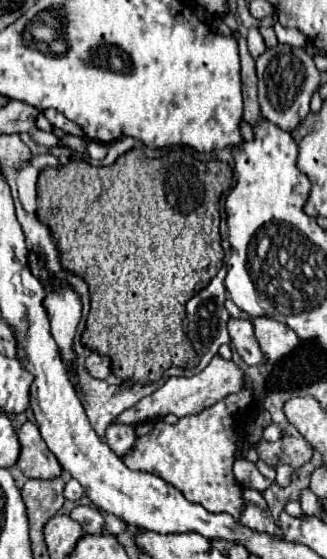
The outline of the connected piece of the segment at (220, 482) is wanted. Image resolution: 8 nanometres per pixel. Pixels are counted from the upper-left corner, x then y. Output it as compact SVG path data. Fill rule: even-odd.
M245 383L241 391L225 397L199 415L181 417L175 425L157 421L147 435L137 437L131 451L121 459L127 461L129 469L139 469L143 473L155 473L157 477L163 477L163 481L175 485L175 489L179 489L187 501L203 505L209 513L231 513L231 517L241 523L243 489L233 477L233 463L237 445L243 435L235 425L235 415L251 401L253 389Z

